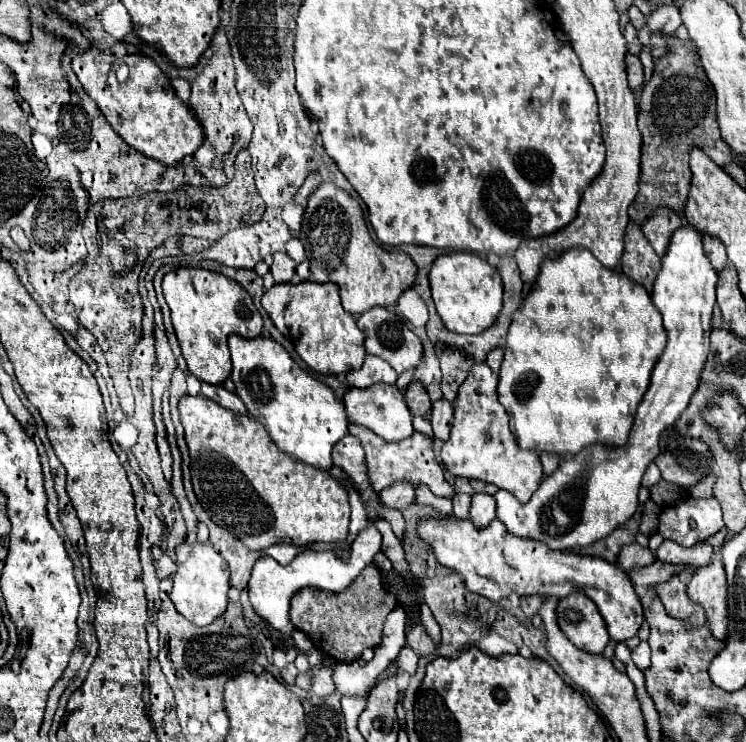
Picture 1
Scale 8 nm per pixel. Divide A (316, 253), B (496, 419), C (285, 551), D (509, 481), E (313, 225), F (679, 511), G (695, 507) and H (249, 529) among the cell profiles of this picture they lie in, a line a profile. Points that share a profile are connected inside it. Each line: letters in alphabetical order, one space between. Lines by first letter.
A E
B D
C
F G
H

